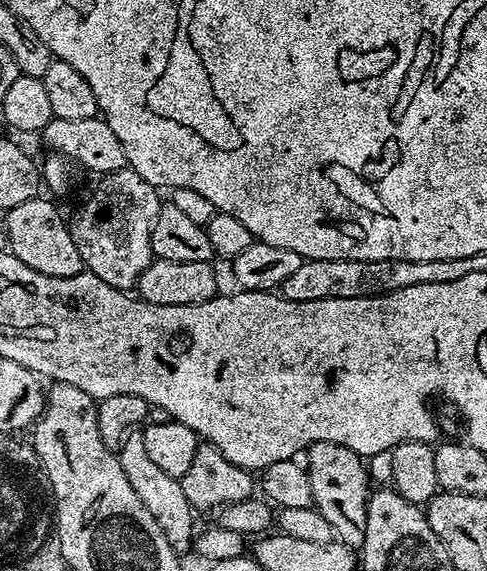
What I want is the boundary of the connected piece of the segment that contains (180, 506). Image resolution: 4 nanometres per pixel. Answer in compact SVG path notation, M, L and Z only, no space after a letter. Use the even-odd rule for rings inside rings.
M130 433L120 443L119 457L123 476L127 476L131 488L135 488L135 496L139 496L139 500L143 500L143 508L147 508L147 512L151 512L151 516L155 516L155 524L159 524L163 536L167 536L167 544L171 544L171 548L178 552L184 552L188 546L190 549L195 542L193 505L187 500L187 496L183 496L180 481L167 476L167 472L163 472L163 468L157 467L151 460L151 456L147 456L147 448L143 448L143 433Z

